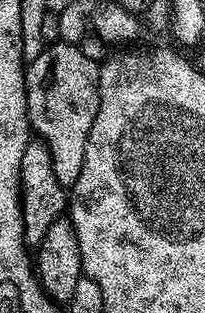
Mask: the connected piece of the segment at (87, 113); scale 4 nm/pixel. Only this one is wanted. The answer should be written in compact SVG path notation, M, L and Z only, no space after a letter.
M53 42L45 45L43 49L33 62L31 59L27 63L24 72L28 124L35 137L43 142L50 152L54 176L65 188L70 188L78 180L78 172L82 172L82 160L86 160L86 140L90 136L90 128L94 128L94 116L98 116L100 66L90 55L83 54L79 45L70 42Z

